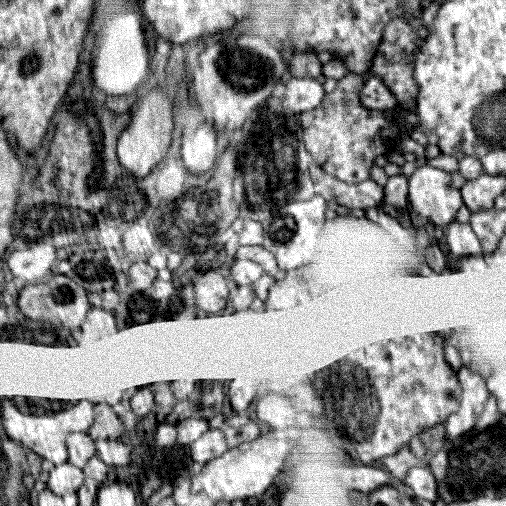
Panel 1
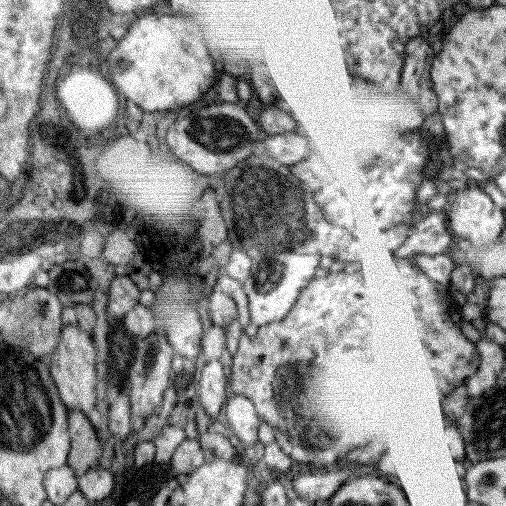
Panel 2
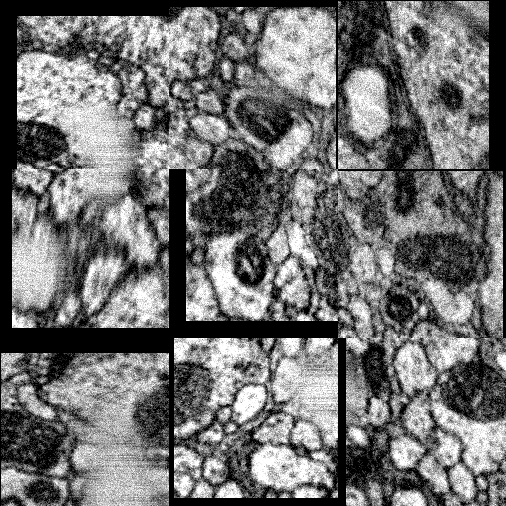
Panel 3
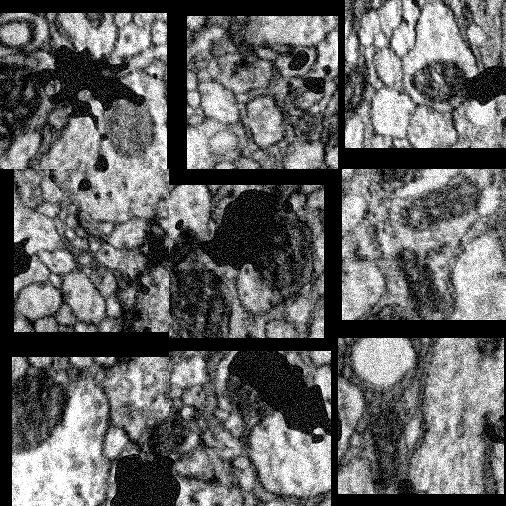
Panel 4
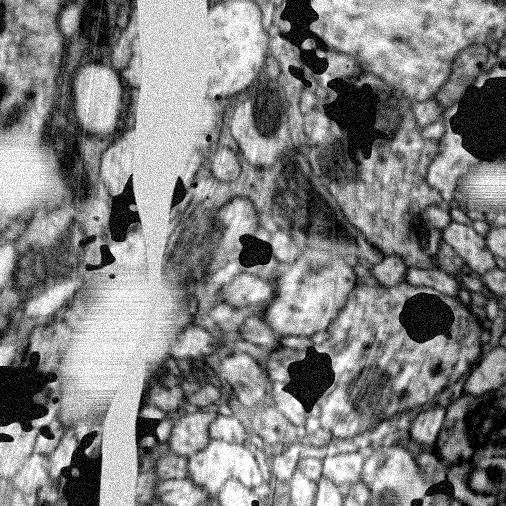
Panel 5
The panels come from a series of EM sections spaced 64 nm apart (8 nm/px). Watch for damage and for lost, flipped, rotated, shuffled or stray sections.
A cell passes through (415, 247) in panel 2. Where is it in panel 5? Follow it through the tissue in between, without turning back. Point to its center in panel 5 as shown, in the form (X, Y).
(389, 274)

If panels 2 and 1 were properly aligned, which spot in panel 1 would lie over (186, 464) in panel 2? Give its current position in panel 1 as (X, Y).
(206, 453)

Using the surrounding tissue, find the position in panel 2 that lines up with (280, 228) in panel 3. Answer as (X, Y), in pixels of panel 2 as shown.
(236, 249)

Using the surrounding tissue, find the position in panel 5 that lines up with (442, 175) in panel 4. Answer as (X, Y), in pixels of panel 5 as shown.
(47, 295)

